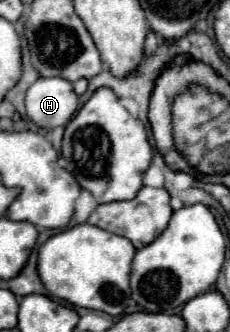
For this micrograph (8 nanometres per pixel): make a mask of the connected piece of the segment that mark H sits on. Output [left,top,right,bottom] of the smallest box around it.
[26,78,78,128]

